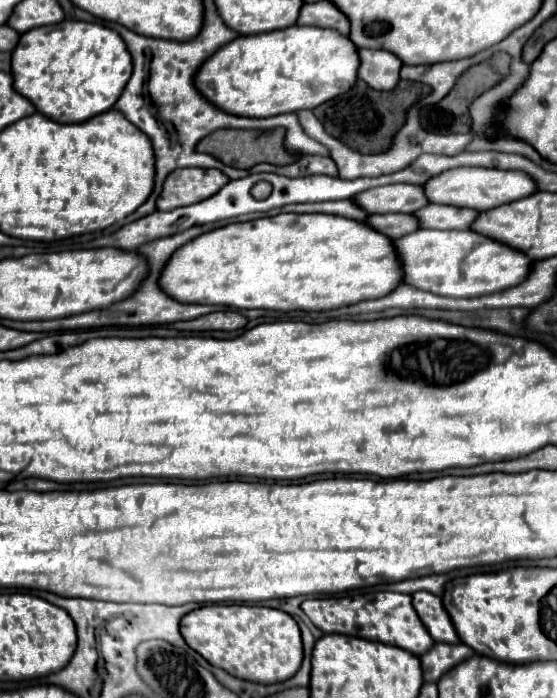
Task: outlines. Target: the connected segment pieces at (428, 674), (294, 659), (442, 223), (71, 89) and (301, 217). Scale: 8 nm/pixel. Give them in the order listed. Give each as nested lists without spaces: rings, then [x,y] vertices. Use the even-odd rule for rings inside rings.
[[[434,644],[424,656],[420,656],[422,662],[422,672],[424,672],[424,682],[438,682],[448,668],[454,668],[460,664],[460,660],[468,660],[472,656],[472,648],[466,644]]]
[[[246,604],[200,606],[182,618],[180,632],[186,644],[204,656],[212,666],[250,682],[284,682],[292,678],[302,664],[300,628],[296,620],[282,610]]]
[[[428,204],[420,212],[414,212],[414,216],[420,220],[422,228],[434,228],[434,230],[470,230],[474,220],[480,216],[480,210],[474,208],[456,208],[456,206],[444,206],[444,204]]]
[[[64,20],[58,24],[32,28],[30,32],[20,36],[20,44],[12,52],[12,76],[16,92],[28,98],[40,114],[66,124],[84,122],[90,116],[110,110],[120,98],[120,92],[124,90],[130,74],[132,74],[132,58],[128,56],[128,48],[120,38],[120,34],[92,22]]]
[[[278,214],[252,222],[236,222],[202,234],[172,256],[160,284],[166,294],[180,302],[266,310],[332,310],[388,296],[392,288],[402,286],[392,240],[380,236],[380,232],[372,232],[364,220],[348,220],[332,214]]]

